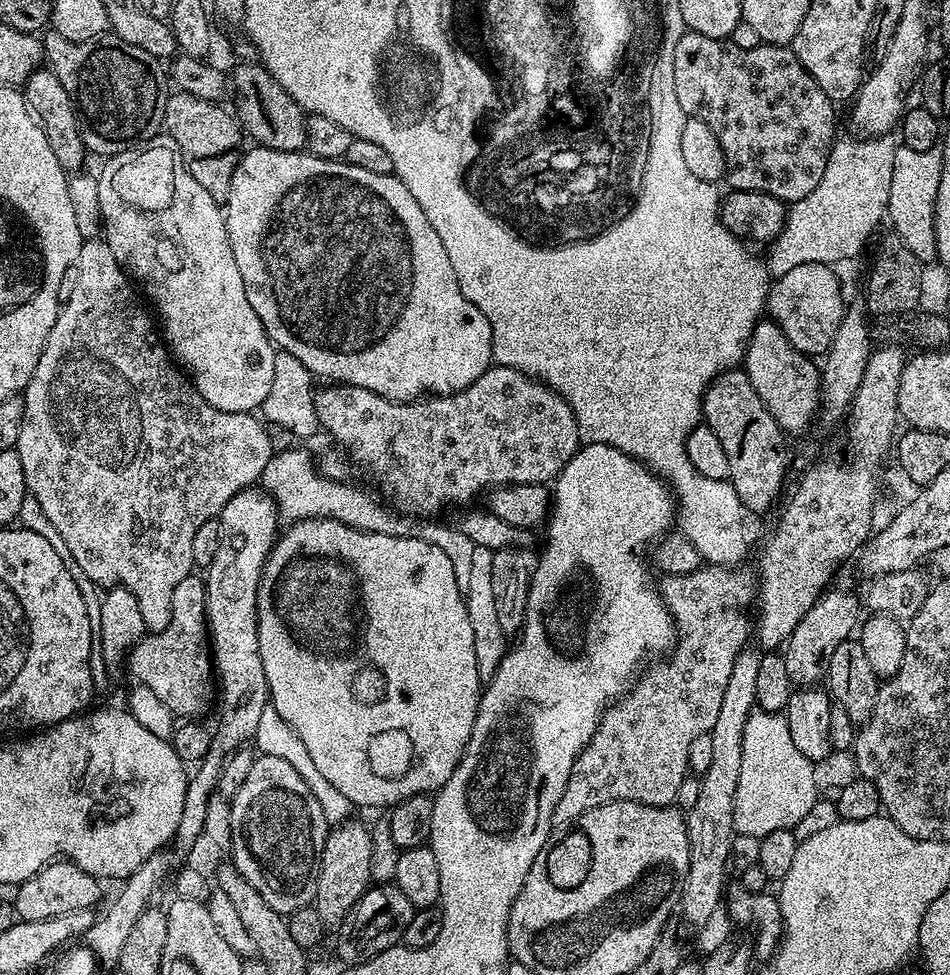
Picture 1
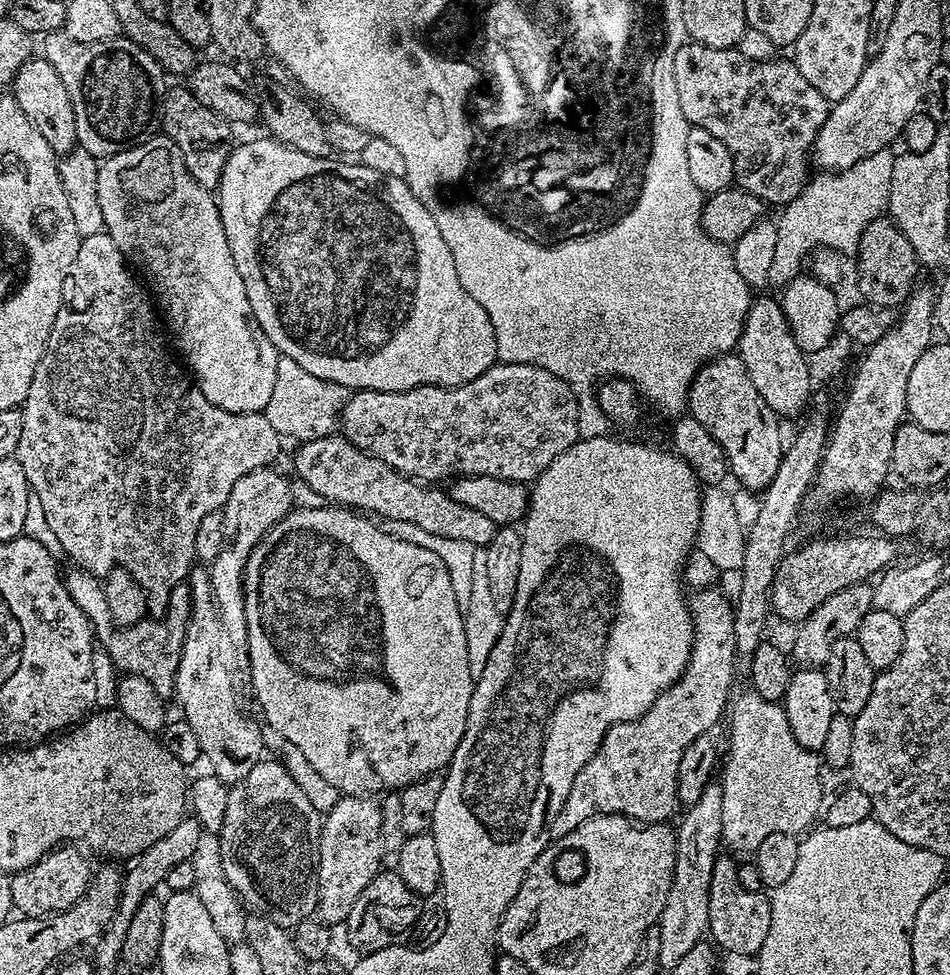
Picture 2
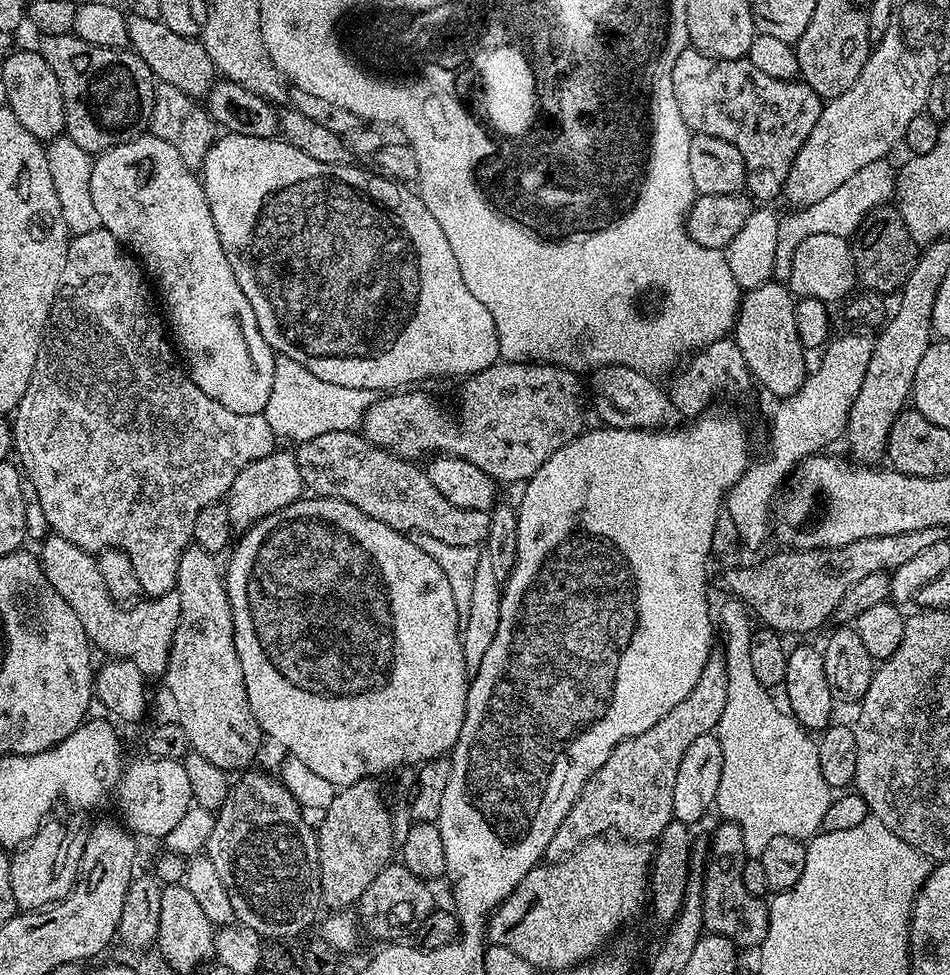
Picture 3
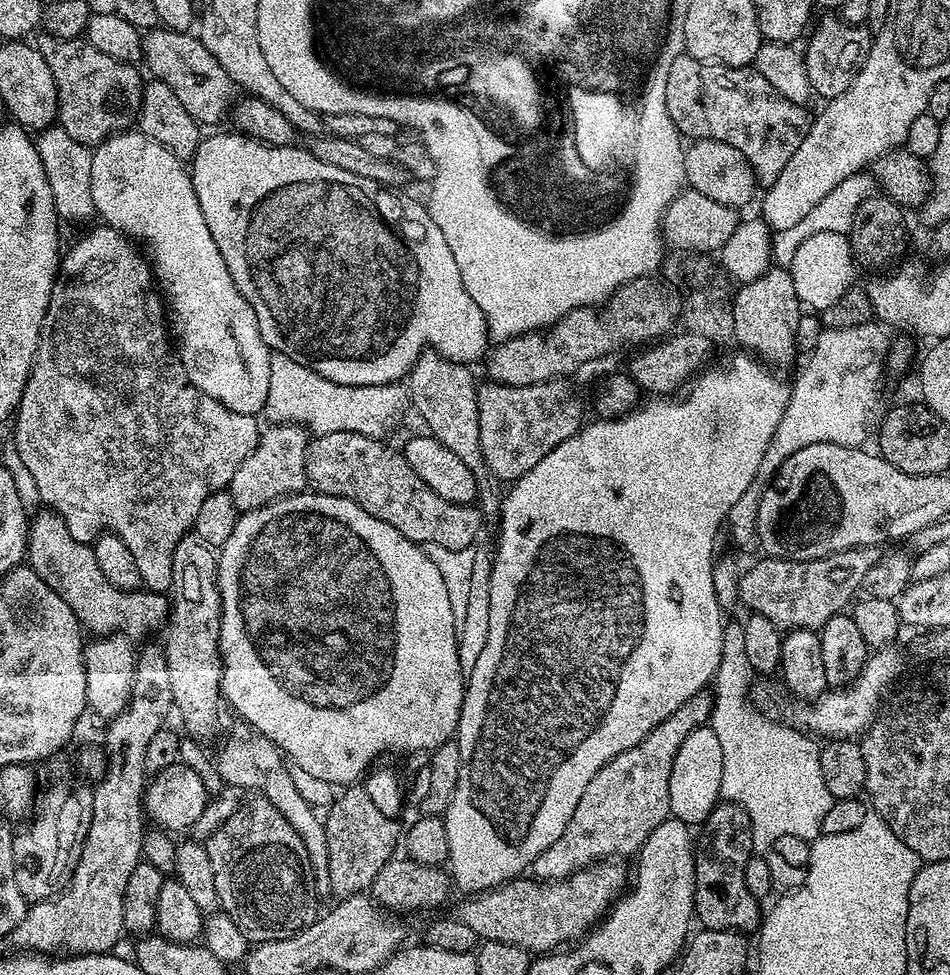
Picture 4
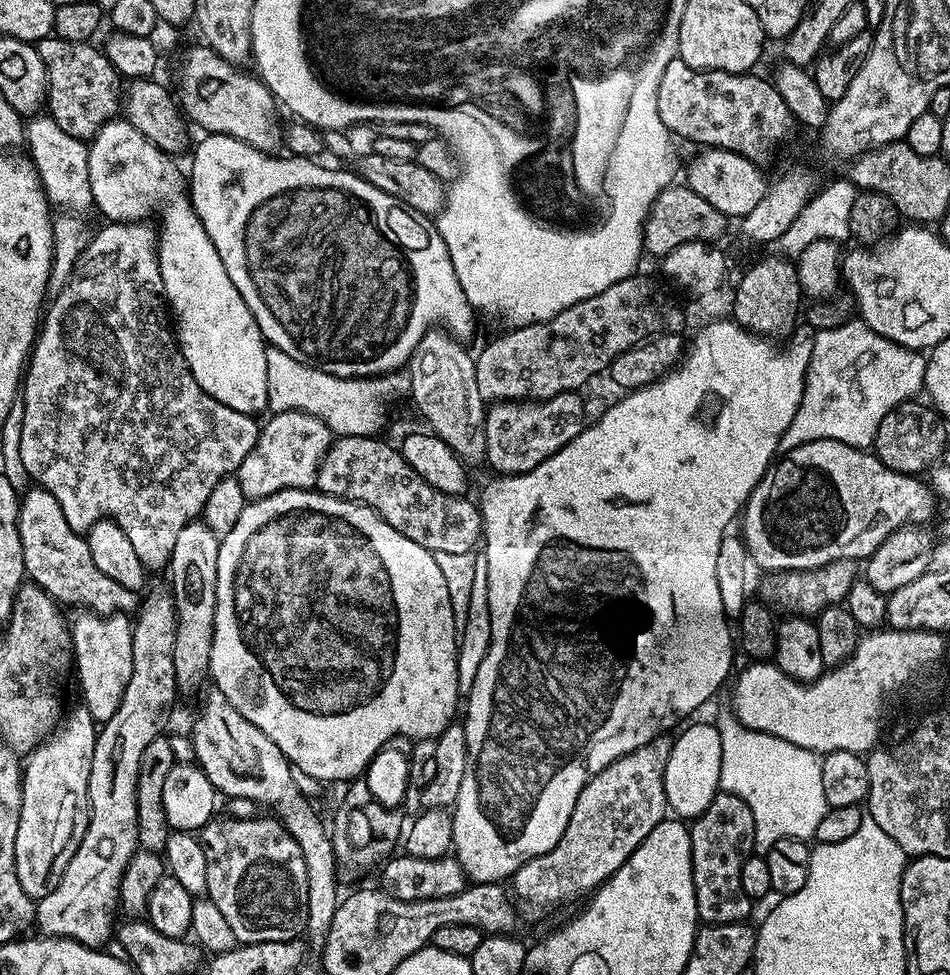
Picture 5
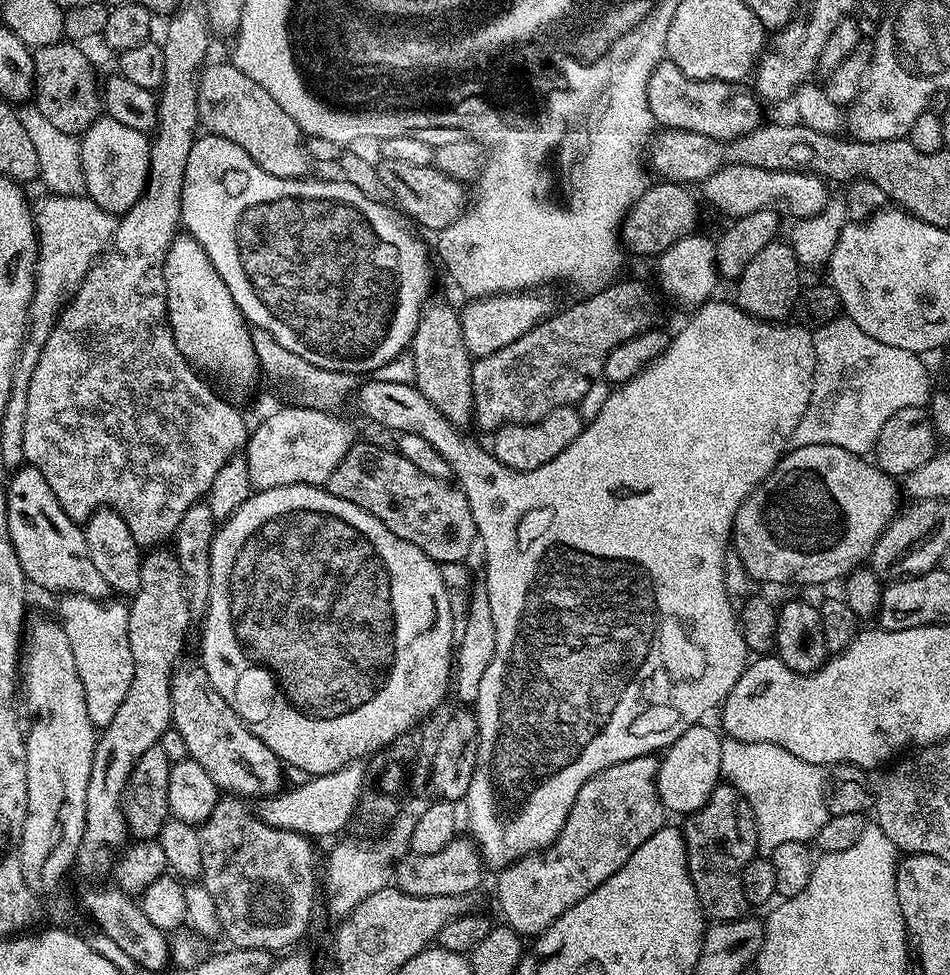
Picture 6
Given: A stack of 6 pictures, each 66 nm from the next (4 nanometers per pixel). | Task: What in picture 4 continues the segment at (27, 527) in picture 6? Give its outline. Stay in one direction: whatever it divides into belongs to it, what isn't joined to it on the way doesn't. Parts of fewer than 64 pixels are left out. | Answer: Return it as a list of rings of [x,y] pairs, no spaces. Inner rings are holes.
[[[40,510],[31,517],[26,564],[36,571],[46,586],[50,586],[50,590],[54,590],[54,594],[58,594],[58,598],[62,598],[62,602],[66,602],[66,606],[70,606],[70,610],[74,610],[80,619],[81,629],[89,633],[92,631],[93,637],[123,634],[137,638],[155,628],[165,627],[170,611],[169,597],[162,592],[127,592],[114,586],[114,582],[110,582],[110,578],[98,570],[92,544],[83,544],[78,542],[78,538],[70,538],[66,522],[62,522],[62,518],[54,511]]]

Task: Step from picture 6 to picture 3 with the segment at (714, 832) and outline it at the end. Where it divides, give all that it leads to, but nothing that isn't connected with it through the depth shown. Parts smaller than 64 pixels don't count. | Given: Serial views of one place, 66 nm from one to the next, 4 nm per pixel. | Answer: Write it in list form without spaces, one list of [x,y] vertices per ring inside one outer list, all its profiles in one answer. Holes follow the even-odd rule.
[[[720,822],[712,836],[712,852],[710,848],[704,868],[704,926],[713,936],[730,938],[730,942],[734,942],[740,950],[759,949],[768,933],[768,904],[761,897],[750,894],[750,890],[746,890],[746,885],[742,883],[742,866],[746,866],[748,859],[750,857],[744,851],[744,839],[739,826],[731,822]]]

